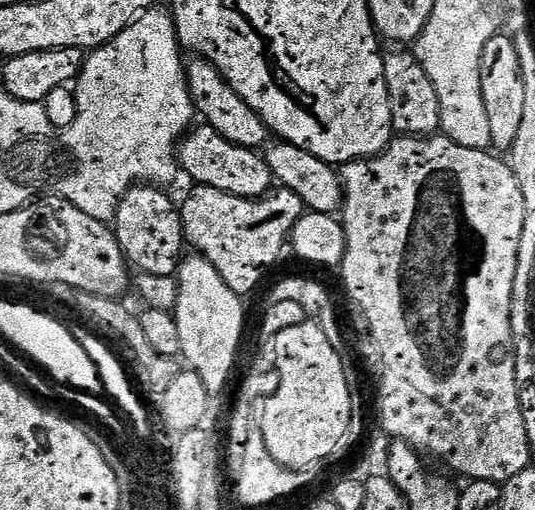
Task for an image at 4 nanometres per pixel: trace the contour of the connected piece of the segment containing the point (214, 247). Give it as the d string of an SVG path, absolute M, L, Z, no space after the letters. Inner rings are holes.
M195 185L193 189L180 202L185 245L206 258L232 292L247 296L261 284L266 269L277 264L282 249L287 249L289 236L304 213L300 196L281 188L264 198L241 198L207 186Z

